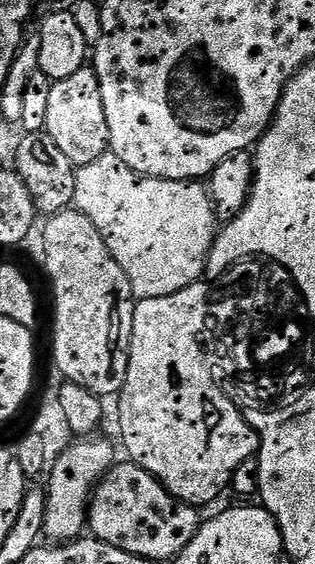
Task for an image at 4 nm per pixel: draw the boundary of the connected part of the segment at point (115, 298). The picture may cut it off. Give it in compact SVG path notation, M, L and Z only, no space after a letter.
M69 207L62 210L61 213L51 214L45 221L48 222L44 225L44 269L48 272L49 279L52 280L52 293L56 296L56 326L52 329L52 357L56 360L56 369L64 376L65 382L78 387L86 387L86 391L90 391L101 399L115 398L126 379L130 343L132 342L132 324L134 323L136 301L132 295L130 279L126 279L126 271L122 271L122 267L118 267L114 255L110 255L110 247L106 247L106 239L102 239L102 235L98 235L98 227L94 227L94 223L90 223L90 219L86 219L86 215L82 215L79 209Z

